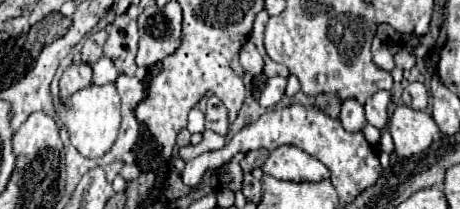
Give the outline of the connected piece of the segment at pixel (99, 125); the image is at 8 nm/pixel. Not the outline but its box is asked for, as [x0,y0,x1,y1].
[62,84,120,158]

